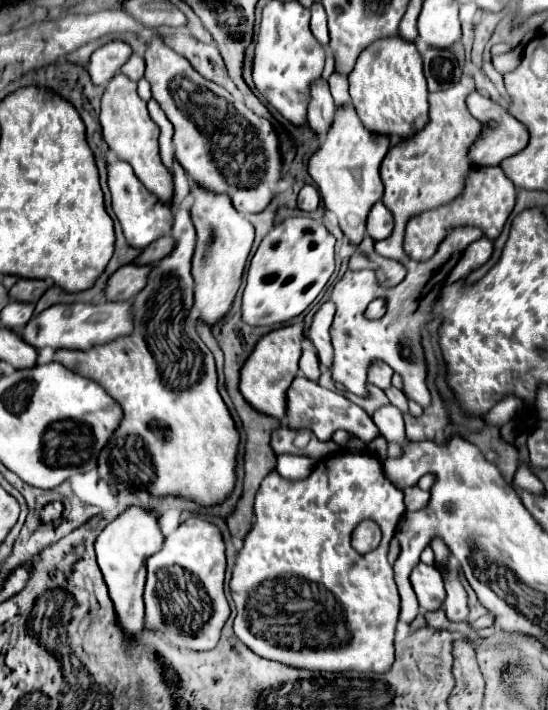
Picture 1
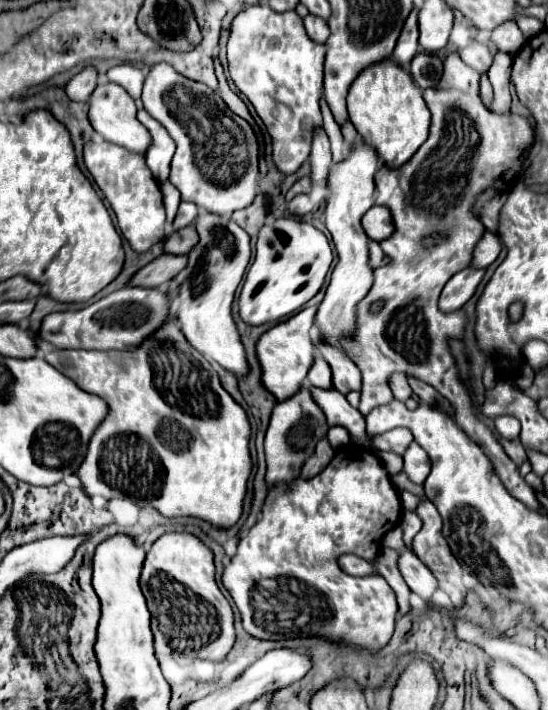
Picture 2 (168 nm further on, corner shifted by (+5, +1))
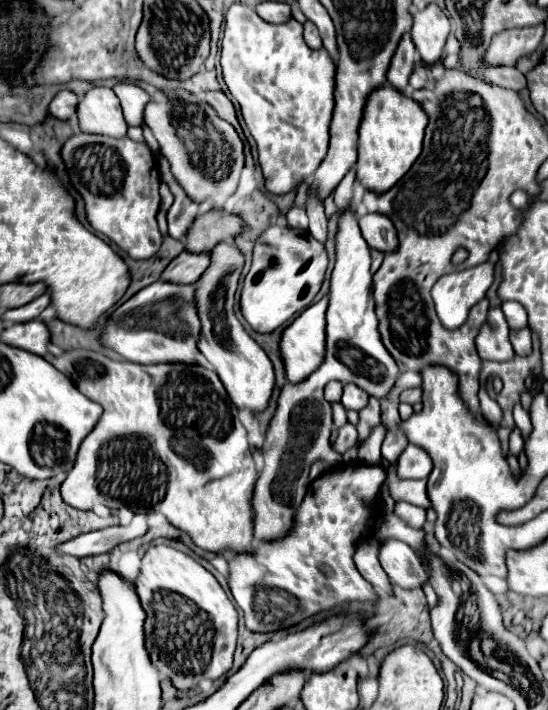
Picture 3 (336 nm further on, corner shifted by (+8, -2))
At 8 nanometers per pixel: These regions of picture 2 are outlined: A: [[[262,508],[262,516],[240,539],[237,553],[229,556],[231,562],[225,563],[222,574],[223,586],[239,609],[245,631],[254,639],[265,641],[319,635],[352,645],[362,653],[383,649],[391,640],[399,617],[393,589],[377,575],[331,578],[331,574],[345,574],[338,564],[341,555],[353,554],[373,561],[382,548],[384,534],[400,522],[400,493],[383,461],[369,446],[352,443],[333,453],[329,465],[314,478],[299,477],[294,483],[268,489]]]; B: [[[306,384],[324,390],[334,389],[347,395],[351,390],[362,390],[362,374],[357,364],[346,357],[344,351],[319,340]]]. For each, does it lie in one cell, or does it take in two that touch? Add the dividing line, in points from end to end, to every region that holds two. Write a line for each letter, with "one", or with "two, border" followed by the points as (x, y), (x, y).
A: one
B: two, border (317, 350), (321, 352), (330, 366), (331, 381), (334, 388)

